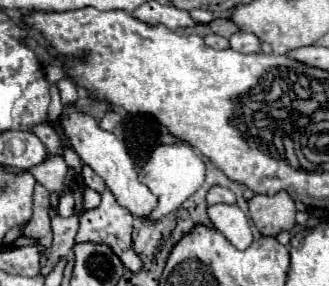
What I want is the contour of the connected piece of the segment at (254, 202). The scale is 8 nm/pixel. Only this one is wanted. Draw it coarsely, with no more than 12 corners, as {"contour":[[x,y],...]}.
{"contour":[[286,191],[254,195],[250,217],[262,235],[292,231],[296,207]]}

